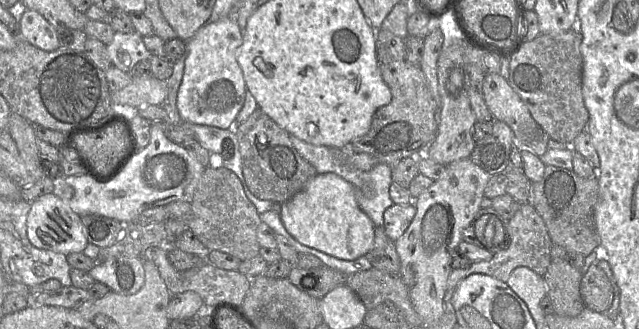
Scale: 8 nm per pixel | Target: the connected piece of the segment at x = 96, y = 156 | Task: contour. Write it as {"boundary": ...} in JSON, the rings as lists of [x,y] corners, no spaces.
{"boundary":[[[121,123],[100,132],[81,133],[74,142],[82,156],[99,174],[119,168],[130,153],[129,135]]]}

